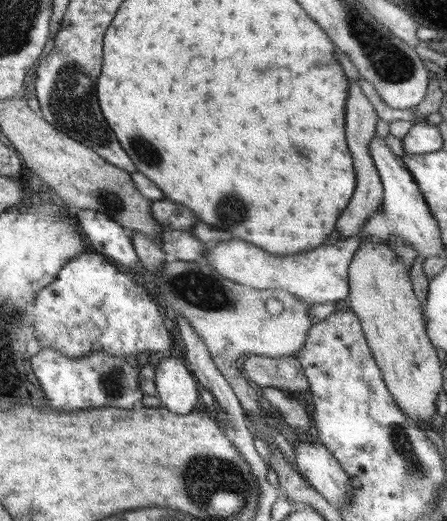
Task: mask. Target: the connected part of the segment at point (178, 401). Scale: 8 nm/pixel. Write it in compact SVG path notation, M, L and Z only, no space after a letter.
M169 356L163 358L155 367L155 385L158 391L157 397L161 400L164 409L169 409L171 413L179 413L179 415L188 415L193 412L195 405L199 403L199 391L197 391L197 383L193 379L193 375L189 373L190 369L185 367L185 359L177 359L177 357Z

